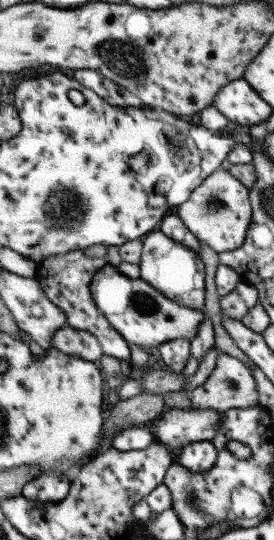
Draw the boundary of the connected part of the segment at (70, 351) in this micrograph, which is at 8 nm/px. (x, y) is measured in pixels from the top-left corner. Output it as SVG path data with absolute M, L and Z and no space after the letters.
M67 325L53 333L51 344L58 351L85 361L95 362L103 355L95 335L92 335L90 331L75 329Z

